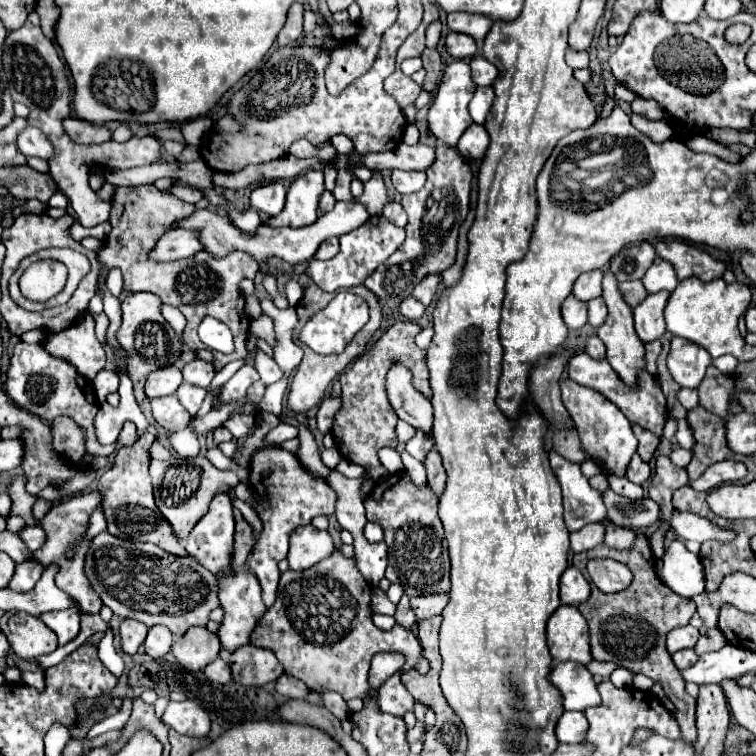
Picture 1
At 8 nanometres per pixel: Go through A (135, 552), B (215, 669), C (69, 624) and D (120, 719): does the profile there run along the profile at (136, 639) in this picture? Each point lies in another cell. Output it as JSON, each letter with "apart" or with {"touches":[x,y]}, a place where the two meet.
{"A":{"touches":[138,621]},"B":"apart","C":"apart","D":"apart"}

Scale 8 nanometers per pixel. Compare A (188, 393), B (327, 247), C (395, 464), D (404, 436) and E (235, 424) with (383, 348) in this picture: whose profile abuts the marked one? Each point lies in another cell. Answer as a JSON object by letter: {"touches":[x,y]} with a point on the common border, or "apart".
{"A":"apart","B":"apart","C":{"touches":[379,458]},"D":{"touches":[394,432]},"E":"apart"}

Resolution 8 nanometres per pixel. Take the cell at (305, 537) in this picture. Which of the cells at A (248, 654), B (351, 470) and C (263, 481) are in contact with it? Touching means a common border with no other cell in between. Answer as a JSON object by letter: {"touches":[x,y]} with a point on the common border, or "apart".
{"A":"apart","B":"apart","C":{"touches":[290,534]}}

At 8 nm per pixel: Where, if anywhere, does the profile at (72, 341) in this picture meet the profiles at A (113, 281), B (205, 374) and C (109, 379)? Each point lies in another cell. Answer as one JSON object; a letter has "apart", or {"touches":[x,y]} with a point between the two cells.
{"A":"apart","B":"apart","C":{"touches":[97,374]}}

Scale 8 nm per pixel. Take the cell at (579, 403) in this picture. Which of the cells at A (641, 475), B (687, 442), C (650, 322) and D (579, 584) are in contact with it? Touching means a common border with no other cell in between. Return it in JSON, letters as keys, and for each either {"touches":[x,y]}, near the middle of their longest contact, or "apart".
{"A":{"touches":[629,463]},"B":"apart","C":"apart","D":"apart"}

